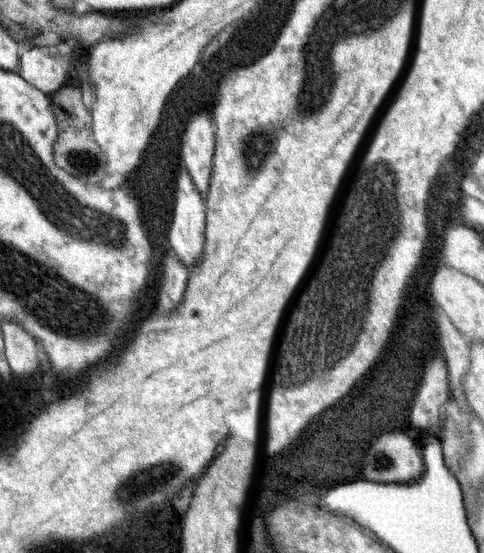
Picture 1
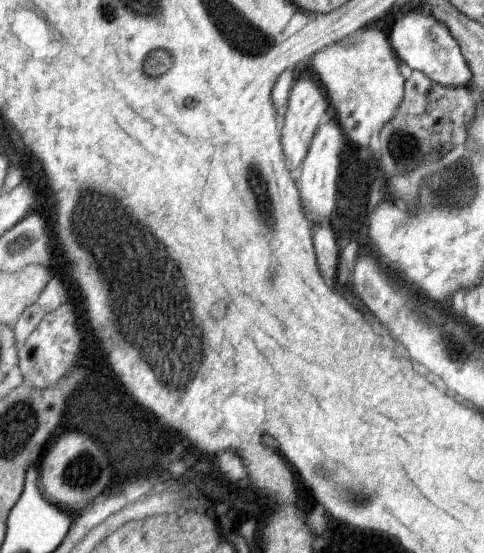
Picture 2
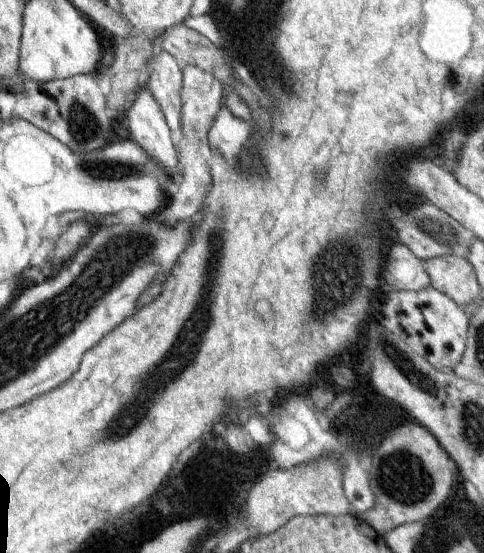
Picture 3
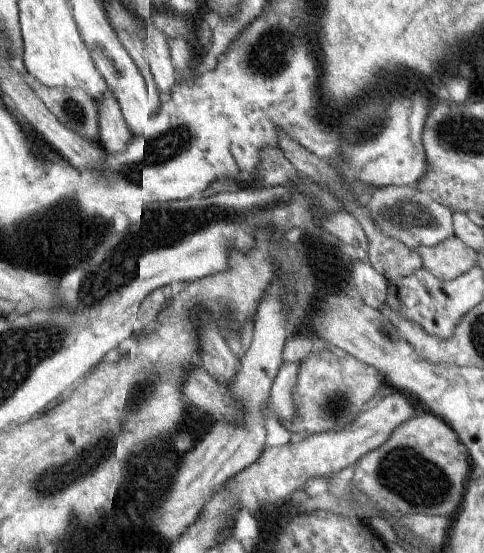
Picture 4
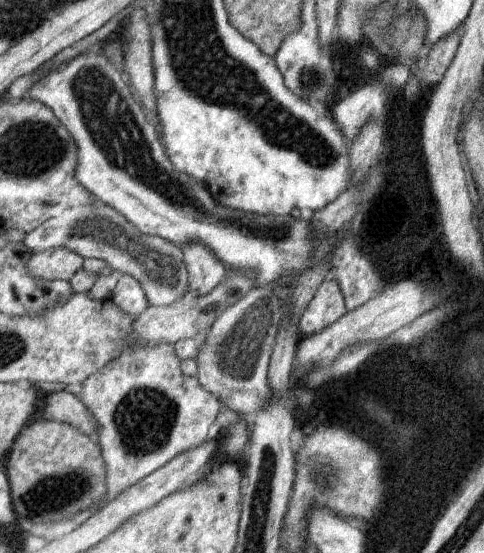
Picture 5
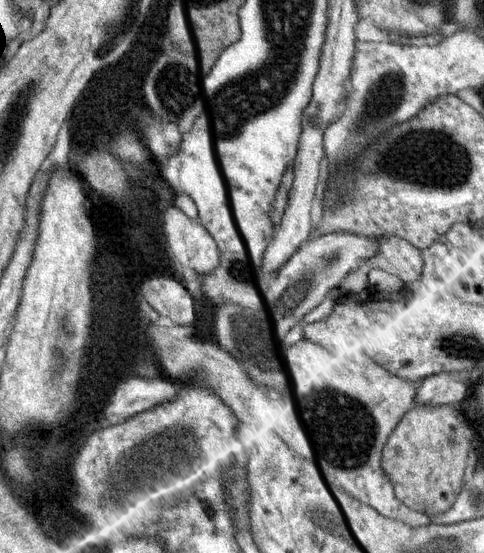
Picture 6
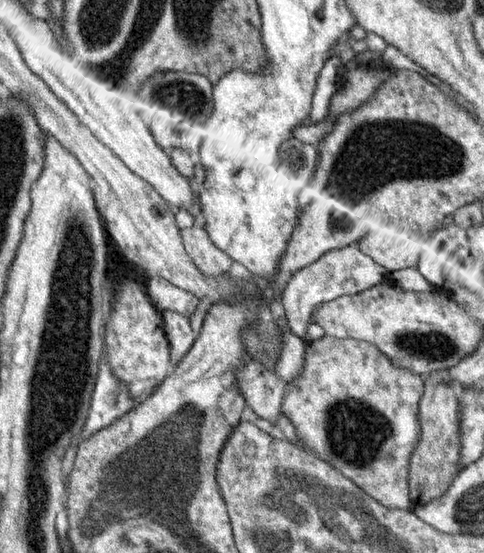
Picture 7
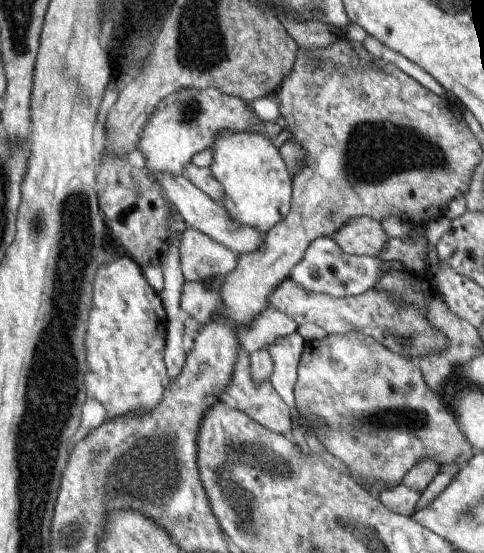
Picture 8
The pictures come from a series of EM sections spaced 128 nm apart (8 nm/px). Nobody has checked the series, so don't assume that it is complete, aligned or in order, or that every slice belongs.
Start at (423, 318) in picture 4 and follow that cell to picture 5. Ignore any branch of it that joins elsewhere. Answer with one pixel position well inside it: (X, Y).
(1, 279)

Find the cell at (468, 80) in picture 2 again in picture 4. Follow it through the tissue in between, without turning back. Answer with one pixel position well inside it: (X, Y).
(53, 53)

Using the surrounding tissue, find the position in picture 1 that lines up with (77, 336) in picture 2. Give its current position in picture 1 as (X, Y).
(392, 332)

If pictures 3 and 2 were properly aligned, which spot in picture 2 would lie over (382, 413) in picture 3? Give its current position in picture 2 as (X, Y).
(101, 413)

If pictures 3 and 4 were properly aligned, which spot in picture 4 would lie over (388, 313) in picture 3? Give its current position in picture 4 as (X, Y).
(389, 303)

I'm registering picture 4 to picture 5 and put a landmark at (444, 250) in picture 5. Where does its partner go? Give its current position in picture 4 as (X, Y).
(38, 260)

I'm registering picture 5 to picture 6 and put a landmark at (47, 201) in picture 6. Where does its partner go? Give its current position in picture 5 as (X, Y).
(440, 202)

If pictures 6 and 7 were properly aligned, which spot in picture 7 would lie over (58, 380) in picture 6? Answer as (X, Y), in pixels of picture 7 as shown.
(57, 384)

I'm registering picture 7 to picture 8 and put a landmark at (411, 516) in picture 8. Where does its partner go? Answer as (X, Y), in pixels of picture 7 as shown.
(415, 519)

